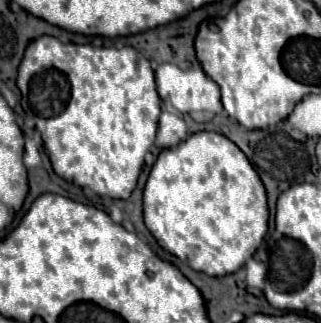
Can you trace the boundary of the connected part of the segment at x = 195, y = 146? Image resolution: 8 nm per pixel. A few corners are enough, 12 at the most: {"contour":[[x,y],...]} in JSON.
{"contour":[[218,132],[156,158],[144,224],[196,272],[268,230],[260,176]]}

